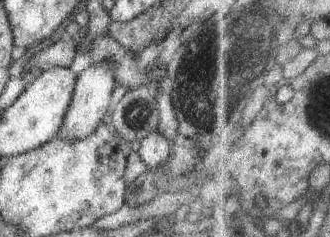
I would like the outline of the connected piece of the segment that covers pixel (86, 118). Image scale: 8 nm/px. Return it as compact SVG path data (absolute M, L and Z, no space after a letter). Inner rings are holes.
M91 65L77 77L70 106L57 132L57 138L75 143L89 137L102 122L107 122L107 112L112 109L111 94L116 86L113 70L104 65Z

